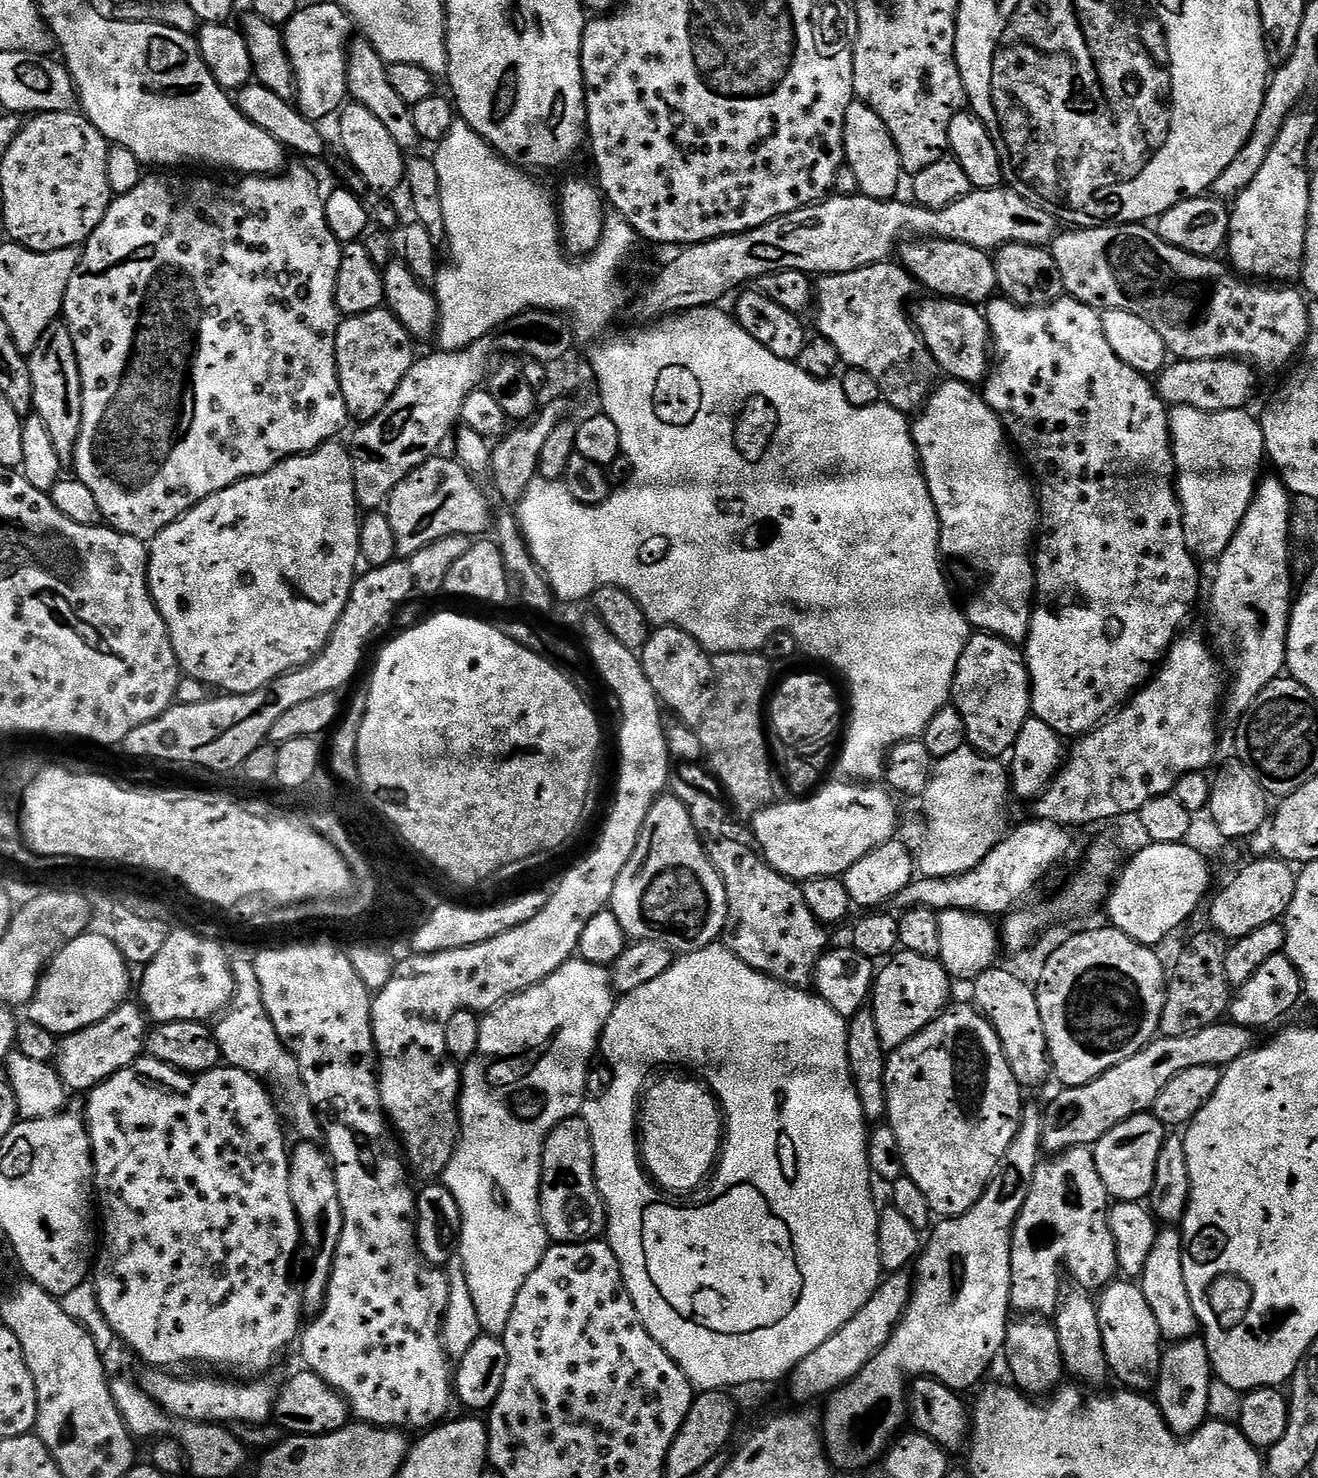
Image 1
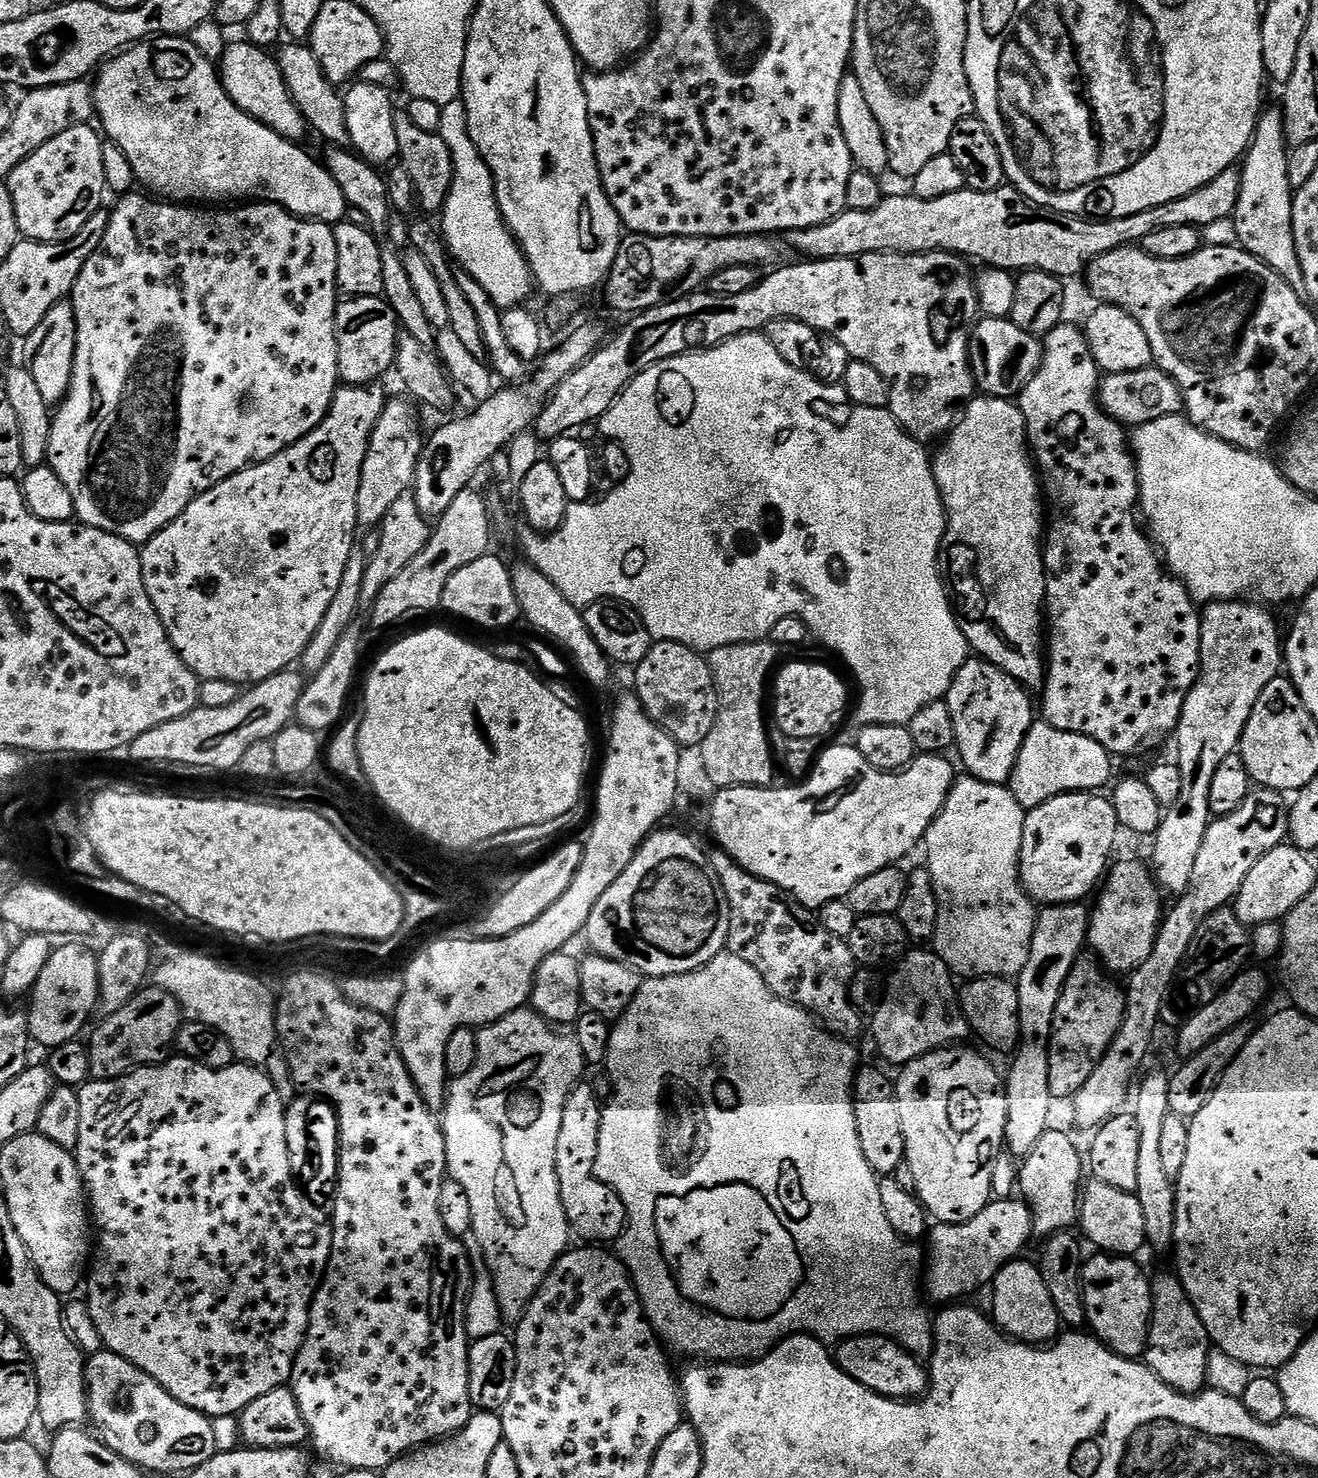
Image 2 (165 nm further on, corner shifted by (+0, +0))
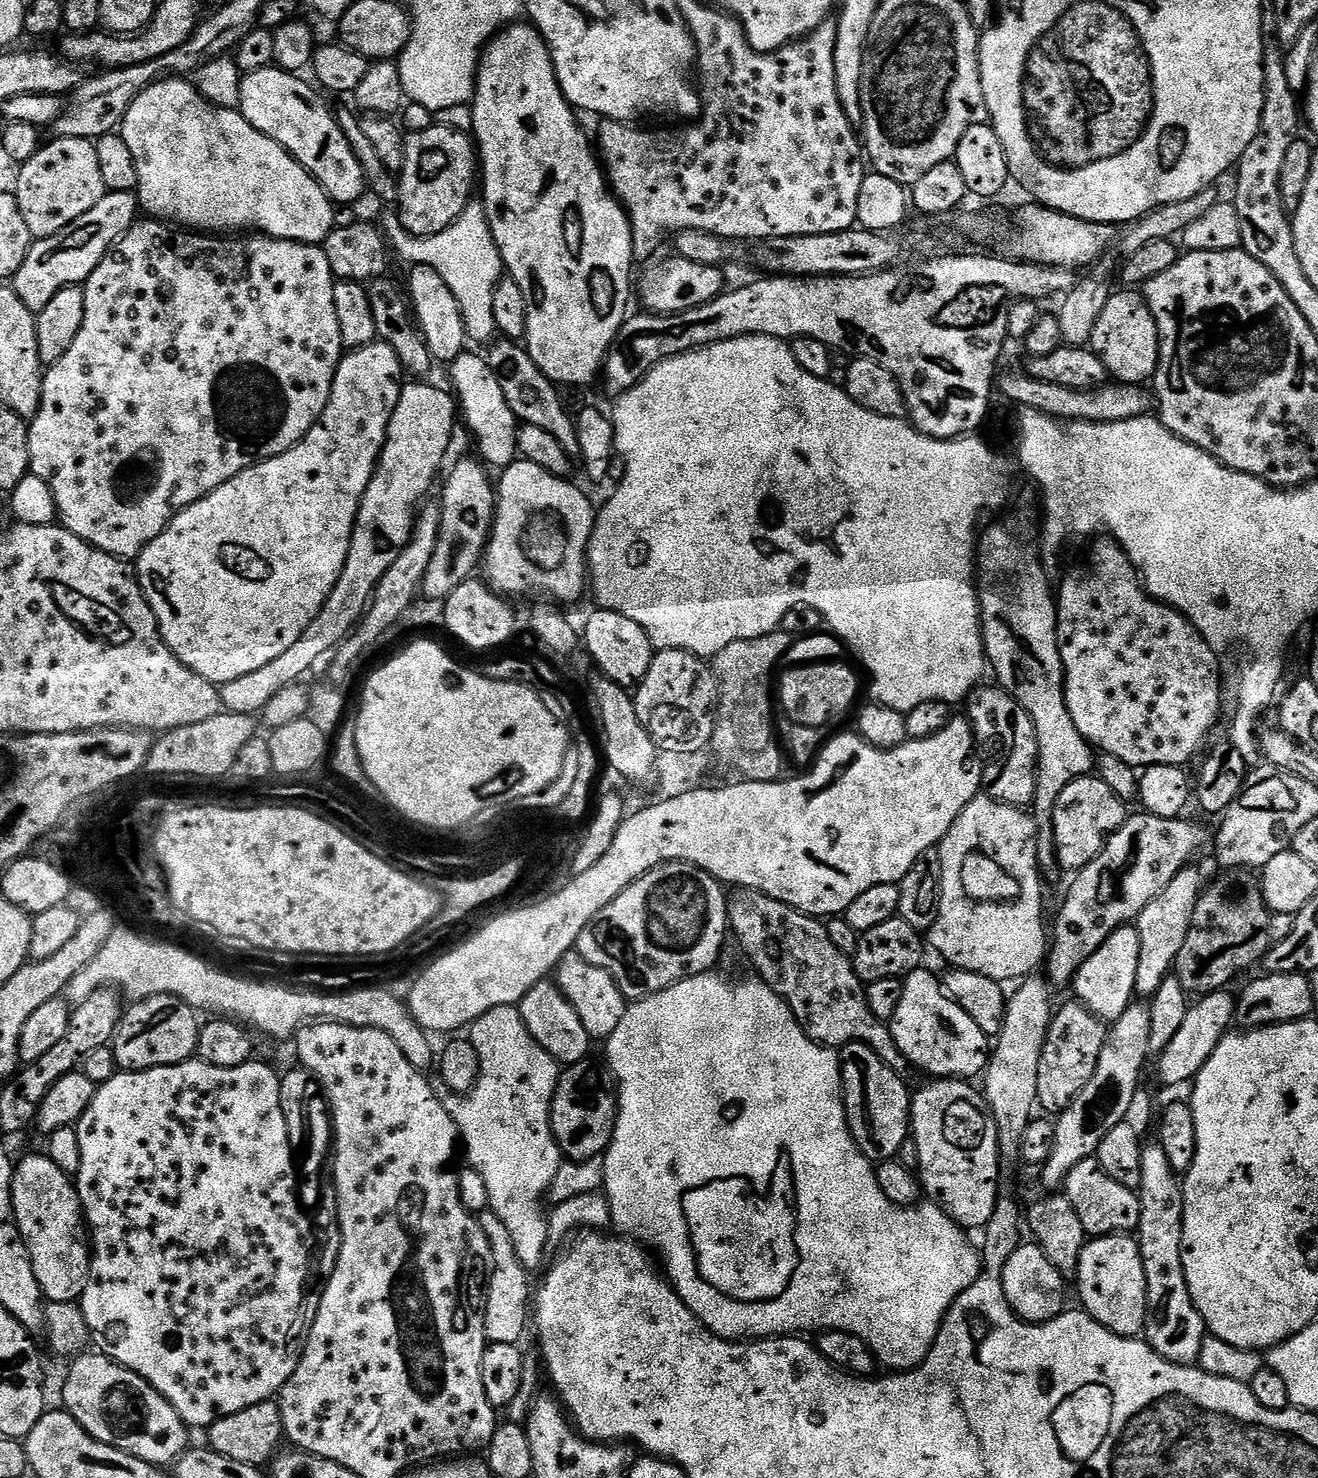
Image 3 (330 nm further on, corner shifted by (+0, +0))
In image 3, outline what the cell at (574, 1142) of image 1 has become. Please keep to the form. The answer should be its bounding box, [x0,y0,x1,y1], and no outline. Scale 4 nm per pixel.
[552,1062,618,1161]

